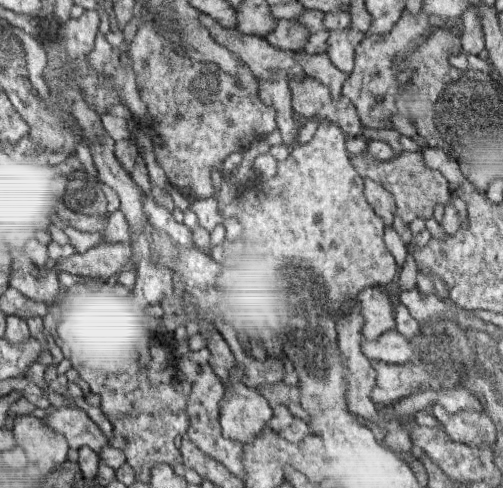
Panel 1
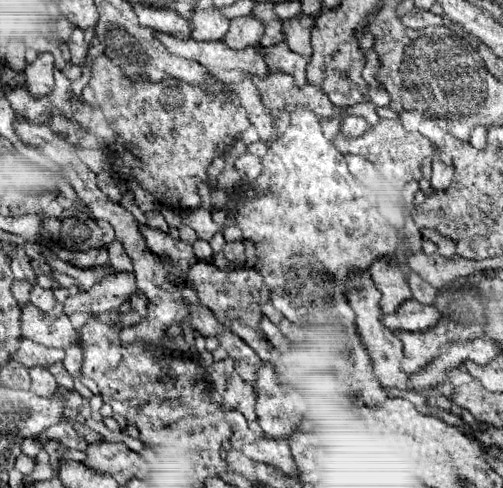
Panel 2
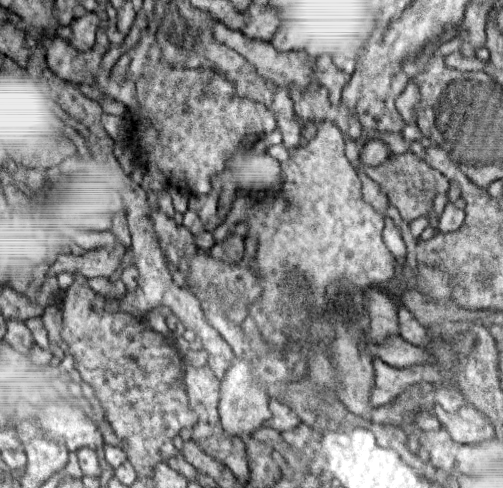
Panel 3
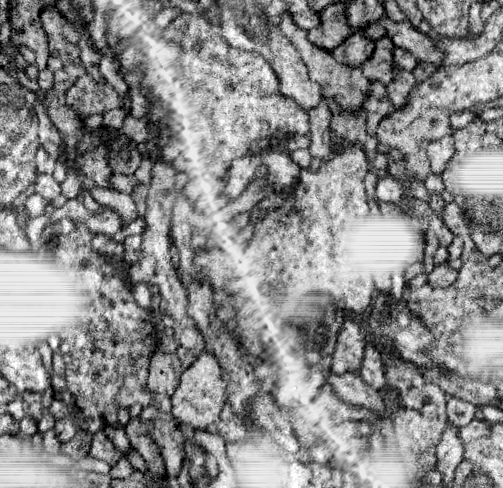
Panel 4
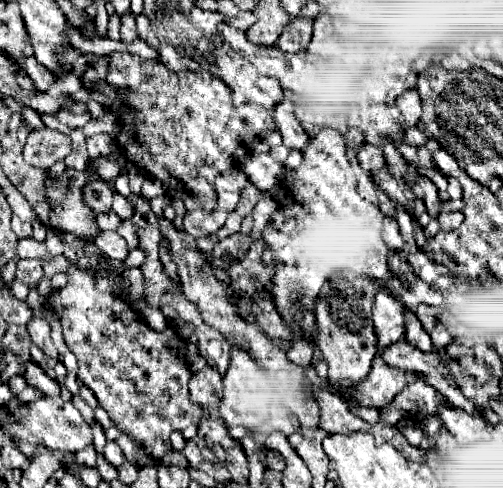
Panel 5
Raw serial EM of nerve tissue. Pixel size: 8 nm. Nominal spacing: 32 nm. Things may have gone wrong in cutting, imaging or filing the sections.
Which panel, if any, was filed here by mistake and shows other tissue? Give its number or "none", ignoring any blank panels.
none

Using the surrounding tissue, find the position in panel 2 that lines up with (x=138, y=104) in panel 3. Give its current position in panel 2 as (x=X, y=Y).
(x=110, y=132)

